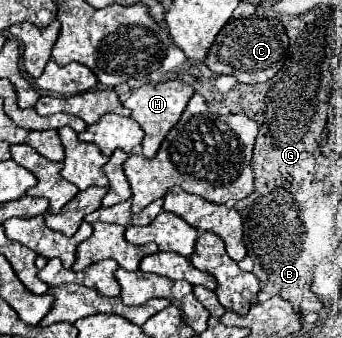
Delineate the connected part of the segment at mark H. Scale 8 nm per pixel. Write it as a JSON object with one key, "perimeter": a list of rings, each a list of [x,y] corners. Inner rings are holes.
{"perimeter":[[[171,79],[171,81],[163,81],[163,83],[147,83],[147,85],[135,89],[131,93],[131,97],[123,103],[125,107],[131,109],[131,117],[145,131],[145,139],[141,143],[145,157],[153,157],[157,153],[159,143],[165,139],[169,129],[179,121],[179,117],[183,115],[191,97],[193,97],[191,85],[187,85],[183,81],[177,81],[177,79]]]}

